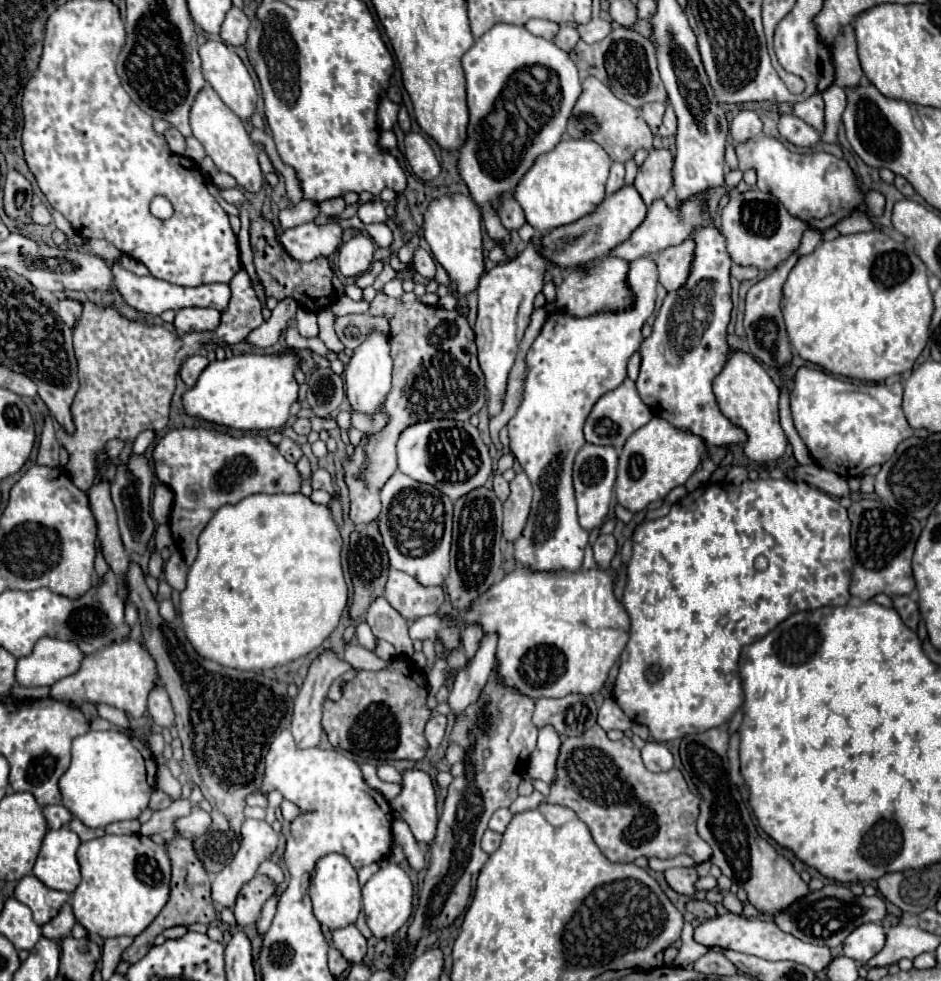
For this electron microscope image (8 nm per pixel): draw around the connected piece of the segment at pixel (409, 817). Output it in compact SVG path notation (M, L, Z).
M405 769L401 771L401 793L389 801L391 807L395 811L401 813L403 809L403 819L407 821L407 825L411 827L415 839L419 839L419 843L431 843L435 837L435 827L437 827L437 809L435 809L435 787L431 777L425 771L419 769Z

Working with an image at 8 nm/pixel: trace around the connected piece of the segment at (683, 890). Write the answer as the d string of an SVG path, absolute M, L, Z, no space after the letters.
M679 867L679 869L667 869L665 871L665 879L671 885L671 889L681 893L681 895L689 895L689 897L695 895L693 883L697 877L699 875L697 875L695 867Z

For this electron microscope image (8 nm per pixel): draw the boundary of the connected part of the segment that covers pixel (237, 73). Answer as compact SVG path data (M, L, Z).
M207 41L203 47L199 47L199 55L203 61L203 75L205 75L207 83L217 91L217 95L223 99L223 103L233 113L237 113L241 119L247 119L255 109L257 91L255 91L255 83L253 83L247 67L245 67L245 63L223 41Z

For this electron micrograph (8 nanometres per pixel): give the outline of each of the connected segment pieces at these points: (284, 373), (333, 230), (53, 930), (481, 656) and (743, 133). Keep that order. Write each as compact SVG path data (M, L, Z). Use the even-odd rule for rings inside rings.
M291 349L273 355L251 353L213 361L205 367L199 383L183 395L183 407L187 415L241 431L281 429L289 419L291 405L297 401L299 385L295 381L295 371L299 363L301 357Z
M303 223L293 229L285 229L279 235L279 243L295 261L307 263L317 257L329 257L335 253L341 241L341 227Z
M67 901L61 911L49 921L43 925L43 935L47 939L61 939L61 937L67 937L71 933L71 927L75 925L75 917L73 917L73 911L71 911L71 903Z
M485 635L471 665L465 671L459 671L449 695L451 715L455 719L459 719L463 711L479 699L483 687L487 685L487 679L495 667L495 647L497 635Z
M739 111L731 123L731 137L735 139L735 143L745 143L749 139L755 139L759 137L763 131L761 131L763 123L761 119L757 117L755 111Z

